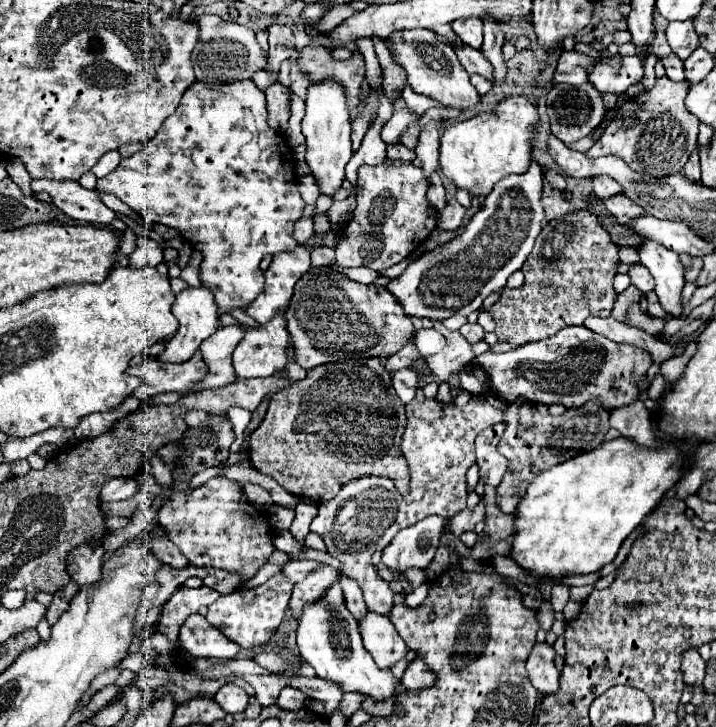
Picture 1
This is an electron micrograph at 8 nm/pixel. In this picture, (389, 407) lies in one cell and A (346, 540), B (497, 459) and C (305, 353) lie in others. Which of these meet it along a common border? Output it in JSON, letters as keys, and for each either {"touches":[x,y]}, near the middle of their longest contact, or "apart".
{"A":{"touches":[384,476]},"B":"apart","C":{"touches":[317,365]}}

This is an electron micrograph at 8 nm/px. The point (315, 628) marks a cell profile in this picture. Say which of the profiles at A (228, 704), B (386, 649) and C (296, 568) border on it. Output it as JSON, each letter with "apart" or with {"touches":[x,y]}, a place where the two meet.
{"A":"apart","B":{"touches":[368,651]},"C":"apart"}

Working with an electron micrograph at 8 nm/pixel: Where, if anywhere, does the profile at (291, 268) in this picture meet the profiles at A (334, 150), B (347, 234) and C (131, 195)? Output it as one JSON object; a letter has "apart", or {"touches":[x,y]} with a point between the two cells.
{"A":"apart","B":"apart","C":{"touches":[259,293]}}

